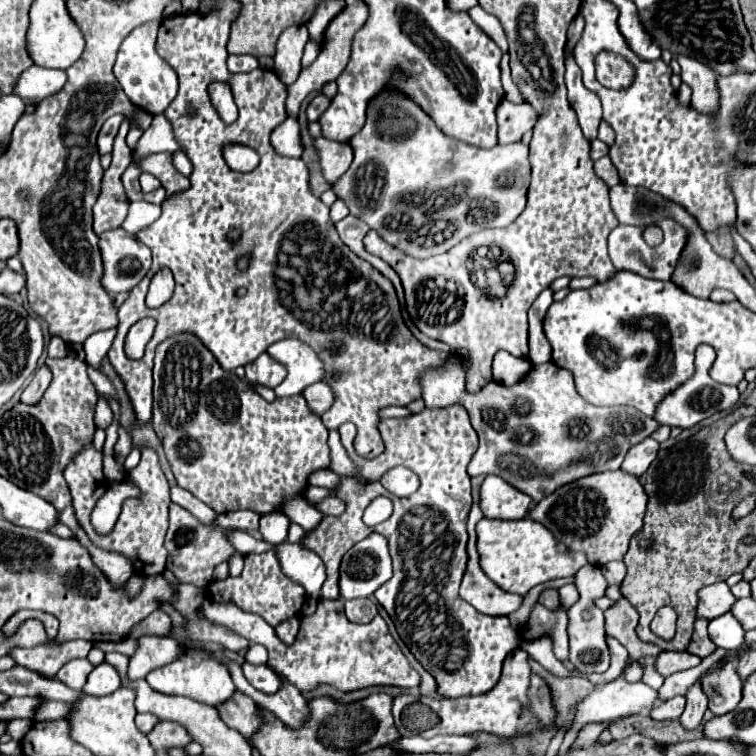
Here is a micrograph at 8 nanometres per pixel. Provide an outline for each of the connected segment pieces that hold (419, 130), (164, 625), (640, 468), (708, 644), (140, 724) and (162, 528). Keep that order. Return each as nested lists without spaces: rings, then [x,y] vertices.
[[[383,89],[379,97],[369,101],[367,123],[353,137],[353,163],[349,171],[333,183],[333,191],[325,191],[321,199],[333,205],[335,195],[345,199],[351,215],[365,221],[387,243],[405,251],[411,257],[433,257],[449,251],[461,239],[475,231],[493,227],[497,211],[505,213],[507,225],[521,215],[527,203],[527,189],[531,181],[529,147],[521,141],[497,145],[493,149],[473,147],[465,141],[447,137],[437,129],[433,119],[421,107],[397,89]]]
[[[155,611],[141,625],[137,625],[137,629],[133,629],[131,637],[143,637],[143,635],[163,637],[165,633],[169,633],[169,627],[171,627],[169,617],[163,611]]]
[[[649,437],[647,441],[641,441],[641,443],[637,443],[635,447],[629,449],[629,453],[627,453],[621,469],[625,469],[627,473],[633,473],[635,477],[639,477],[655,461],[657,451],[659,451],[659,443]]]
[[[697,619],[697,623],[695,623],[695,635],[693,635],[693,641],[691,641],[691,645],[687,647],[687,651],[691,651],[691,653],[695,653],[697,657],[707,657],[707,655],[711,655],[717,647],[713,645],[713,641],[709,639],[709,633],[707,633],[707,625],[709,625],[709,621],[707,619]]]
[[[139,713],[135,717],[135,725],[137,729],[153,729],[153,725],[157,725],[159,717],[153,717],[153,713]]]
[[[139,447],[141,451],[141,461],[135,469],[129,471],[131,479],[135,481],[135,485],[141,489],[141,499],[125,499],[121,505],[121,515],[113,527],[111,533],[107,535],[99,535],[97,531],[91,531],[91,527],[85,523],[85,529],[89,531],[91,541],[107,551],[117,551],[125,557],[129,557],[131,561],[135,561],[135,569],[137,573],[163,573],[163,565],[167,559],[167,549],[163,547],[163,539],[167,533],[167,507],[169,507],[169,483],[159,467],[157,461],[157,453],[151,447]]]

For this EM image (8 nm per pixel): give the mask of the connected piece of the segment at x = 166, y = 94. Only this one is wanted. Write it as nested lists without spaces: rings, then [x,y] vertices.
[[[151,21],[151,23],[135,27],[125,37],[125,41],[121,43],[119,55],[117,55],[117,63],[115,63],[115,77],[117,77],[119,85],[123,87],[125,95],[137,107],[141,107],[143,111],[147,111],[151,115],[163,113],[169,107],[169,103],[175,99],[175,95],[177,95],[177,73],[155,51],[157,29],[159,29],[157,21]]]

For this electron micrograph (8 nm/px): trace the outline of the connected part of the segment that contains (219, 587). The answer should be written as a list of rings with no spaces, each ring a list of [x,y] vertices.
[[[265,551],[259,555],[245,555],[243,573],[239,577],[227,577],[223,581],[213,581],[209,587],[209,595],[213,595],[213,593],[219,593],[221,603],[235,601],[239,605],[239,601],[241,601],[241,605],[239,605],[241,609],[251,609],[251,611],[261,613],[261,617],[269,625],[279,625],[281,621],[285,621],[293,615],[301,615],[301,607],[307,599],[305,589],[283,573],[275,551]]]

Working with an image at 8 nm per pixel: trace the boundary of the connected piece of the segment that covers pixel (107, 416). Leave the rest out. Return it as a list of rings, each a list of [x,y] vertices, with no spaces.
[[[99,397],[97,407],[95,407],[95,425],[101,429],[107,429],[111,425],[111,421],[113,421],[113,411],[111,411],[107,399]]]

